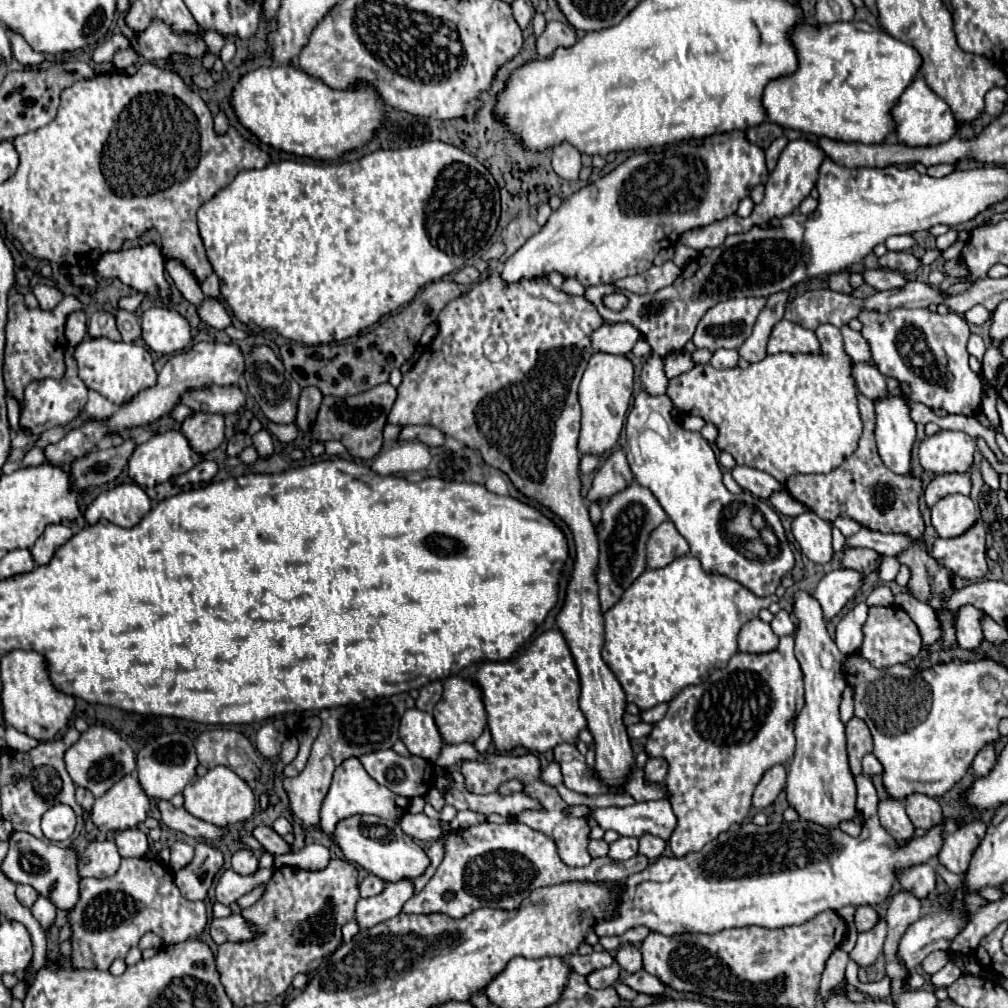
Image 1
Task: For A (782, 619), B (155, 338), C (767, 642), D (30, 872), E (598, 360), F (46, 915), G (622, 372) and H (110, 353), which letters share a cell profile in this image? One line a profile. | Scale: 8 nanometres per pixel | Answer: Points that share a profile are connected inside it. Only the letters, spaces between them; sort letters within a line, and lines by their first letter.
A
B
C
D
E G
F
H

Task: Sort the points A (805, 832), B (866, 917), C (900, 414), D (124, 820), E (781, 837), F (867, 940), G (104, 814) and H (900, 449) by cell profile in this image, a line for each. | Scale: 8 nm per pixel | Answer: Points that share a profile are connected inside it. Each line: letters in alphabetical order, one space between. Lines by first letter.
A E
B
C H
D G
F

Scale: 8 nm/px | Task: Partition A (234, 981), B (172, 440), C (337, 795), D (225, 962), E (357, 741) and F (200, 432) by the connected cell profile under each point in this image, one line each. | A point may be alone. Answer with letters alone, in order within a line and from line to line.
A D
B
C
E
F

